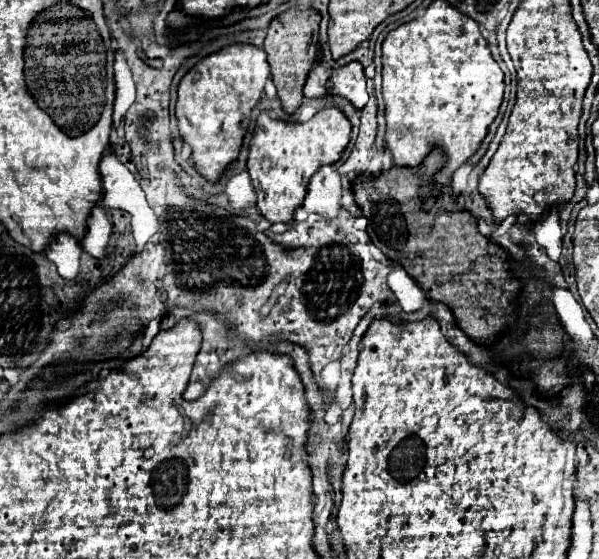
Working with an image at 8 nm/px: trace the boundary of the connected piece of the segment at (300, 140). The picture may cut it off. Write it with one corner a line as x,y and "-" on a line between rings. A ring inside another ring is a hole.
338,108
320,110
312,120
302,124
286,124
282,120
272,120
268,112
262,112
250,142
248,154
248,174
256,190
256,208
270,224
290,224
294,212
302,206
306,188
314,172
326,164
340,160
342,152
350,142
350,122
-
262,158
270,160
270,170
262,172

